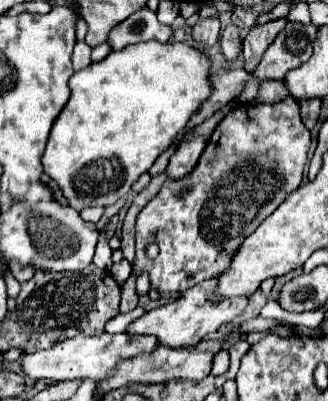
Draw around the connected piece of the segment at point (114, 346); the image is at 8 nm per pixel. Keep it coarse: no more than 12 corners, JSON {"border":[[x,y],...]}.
{"border":[[75,336],[23,354],[39,380],[105,380],[151,336]]}

